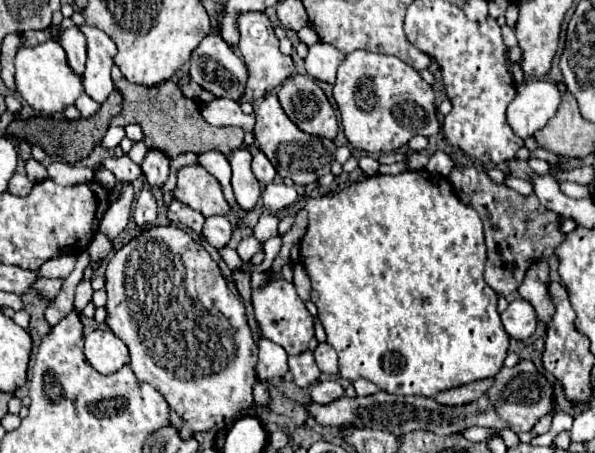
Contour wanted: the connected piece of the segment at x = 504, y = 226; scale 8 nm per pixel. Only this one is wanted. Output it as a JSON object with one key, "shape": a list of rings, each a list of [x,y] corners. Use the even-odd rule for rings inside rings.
{"shape":[[[457,167],[451,171],[449,181],[457,191],[465,191],[471,197],[477,213],[483,219],[485,241],[487,241],[487,265],[485,265],[485,281],[497,293],[509,297],[523,283],[529,267],[539,259],[549,259],[565,241],[565,233],[561,231],[561,221],[555,211],[545,209],[539,199],[531,195],[519,195],[503,183],[493,183],[489,175],[475,167]]]}

